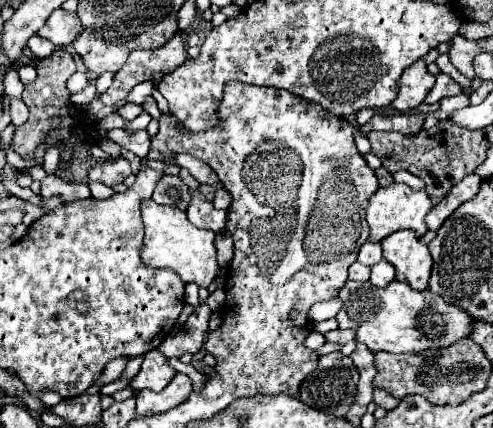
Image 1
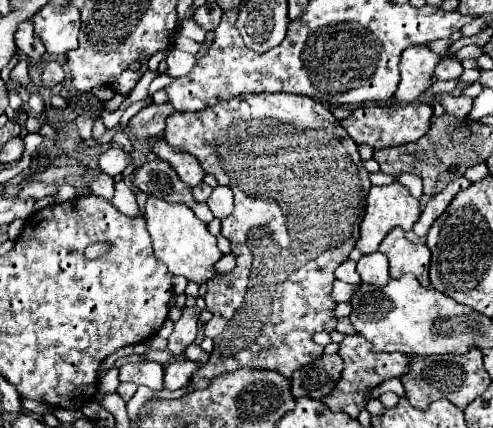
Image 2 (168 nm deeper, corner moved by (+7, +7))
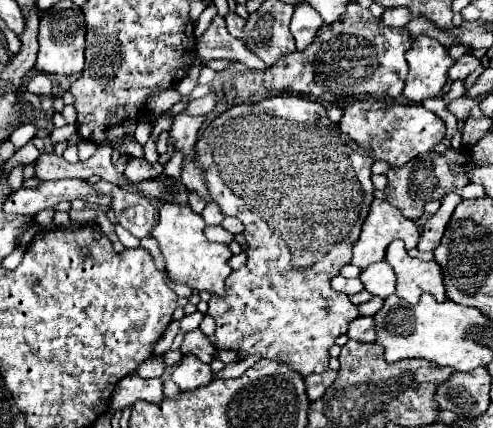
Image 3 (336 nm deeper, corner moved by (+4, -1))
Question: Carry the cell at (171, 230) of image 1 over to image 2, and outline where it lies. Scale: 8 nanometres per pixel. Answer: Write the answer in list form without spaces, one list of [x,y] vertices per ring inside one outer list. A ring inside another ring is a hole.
[[[148,196],[144,206],[148,218],[148,232],[152,236],[152,248],[156,260],[164,262],[166,268],[176,274],[202,284],[216,276],[214,264],[220,260],[220,250],[216,248],[216,236],[212,236],[202,220],[194,216],[194,212],[184,204],[168,204],[154,196]]]

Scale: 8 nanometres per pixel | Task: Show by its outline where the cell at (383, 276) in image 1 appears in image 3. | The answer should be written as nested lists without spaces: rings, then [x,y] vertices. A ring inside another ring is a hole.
[[[385,260],[363,270],[359,278],[365,284],[367,292],[371,292],[373,296],[379,296],[383,300],[395,292],[395,272]]]

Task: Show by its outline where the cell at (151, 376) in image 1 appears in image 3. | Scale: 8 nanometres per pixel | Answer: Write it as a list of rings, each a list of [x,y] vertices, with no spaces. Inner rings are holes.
[[[137,374],[125,376],[123,380],[117,382],[117,388],[111,398],[111,410],[123,410],[133,406],[137,400],[147,400],[147,402],[161,402],[163,396],[163,382],[161,378],[151,378],[145,380]]]

